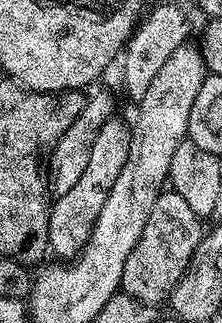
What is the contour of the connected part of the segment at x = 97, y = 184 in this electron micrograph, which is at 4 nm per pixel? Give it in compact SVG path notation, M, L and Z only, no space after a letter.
M114 115L107 123L103 123L103 127L99 127L99 135L95 135L95 145L91 147L91 159L87 159L87 171L79 175L79 183L75 183L71 191L60 194L52 202L49 210L49 247L52 256L61 257L57 259L72 259L80 253L93 234L93 224L115 179L119 179L121 168L127 163L131 129L119 117Z

